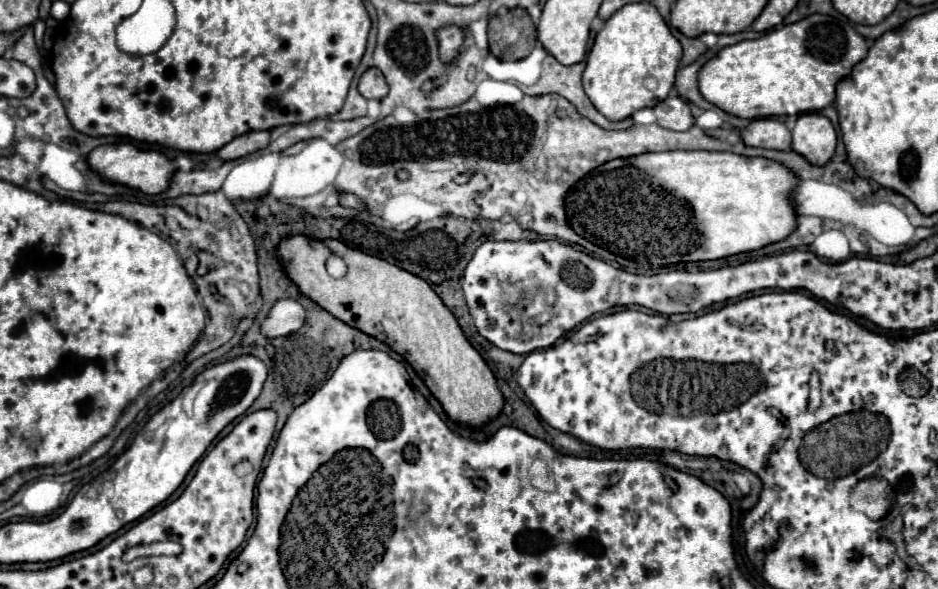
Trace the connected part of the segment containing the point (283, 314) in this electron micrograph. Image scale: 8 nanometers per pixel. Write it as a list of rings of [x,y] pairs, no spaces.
[[[280,299],[262,323],[262,333],[270,339],[290,335],[304,325],[304,307],[294,299]]]

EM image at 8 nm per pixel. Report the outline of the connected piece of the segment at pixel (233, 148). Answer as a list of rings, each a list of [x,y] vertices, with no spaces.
[[[252,131],[252,133],[240,135],[240,137],[232,139],[228,145],[224,145],[222,149],[218,149],[216,157],[220,157],[222,161],[246,157],[258,149],[264,149],[268,145],[268,137],[270,137],[268,131]]]

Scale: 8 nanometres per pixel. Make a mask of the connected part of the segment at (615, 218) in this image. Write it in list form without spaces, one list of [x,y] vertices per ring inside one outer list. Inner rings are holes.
[[[720,151],[642,153],[608,161],[590,171],[566,193],[564,211],[570,227],[580,237],[614,255],[634,261],[646,259],[650,267],[658,269],[682,261],[720,259],[754,251],[784,239],[796,227],[796,213],[790,205],[790,193],[796,181],[792,171],[762,157],[742,157]]]

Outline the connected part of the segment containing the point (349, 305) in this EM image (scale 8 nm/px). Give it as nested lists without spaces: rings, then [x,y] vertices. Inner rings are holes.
[[[296,235],[280,243],[278,255],[284,261],[288,277],[306,297],[346,325],[384,341],[390,349],[400,353],[442,403],[450,419],[480,427],[502,411],[504,399],[494,373],[468,343],[456,317],[424,279],[384,259],[350,249],[336,239],[316,241]],[[330,255],[342,257],[348,265],[348,273],[342,279],[328,275],[326,259]]]

